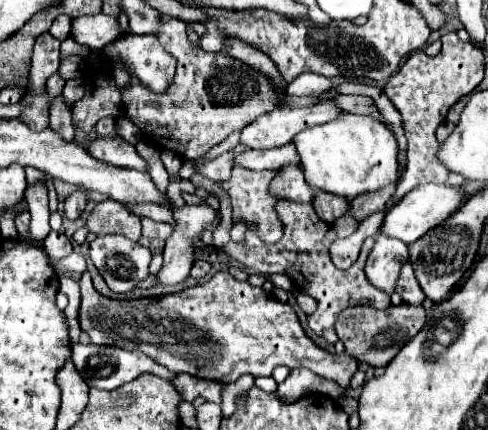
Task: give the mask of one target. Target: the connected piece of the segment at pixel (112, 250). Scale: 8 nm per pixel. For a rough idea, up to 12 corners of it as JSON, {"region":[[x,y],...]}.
{"region":[[121,234],[97,236],[89,256],[113,292],[149,276],[151,250]]}

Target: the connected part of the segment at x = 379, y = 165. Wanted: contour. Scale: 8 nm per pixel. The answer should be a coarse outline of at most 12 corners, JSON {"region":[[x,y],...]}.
{"region":[[343,110],[293,144],[307,184],[355,198],[399,178],[397,140]]}

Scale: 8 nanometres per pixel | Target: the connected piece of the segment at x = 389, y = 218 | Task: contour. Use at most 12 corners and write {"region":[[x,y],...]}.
{"region":[[421,184],[381,230],[405,244],[443,224],[469,198],[463,186]]}

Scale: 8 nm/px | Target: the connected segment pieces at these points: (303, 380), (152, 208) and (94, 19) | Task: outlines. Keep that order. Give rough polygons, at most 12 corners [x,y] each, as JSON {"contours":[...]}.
{"contours":[[[291,372],[277,386],[285,404],[305,394],[345,400],[341,386],[313,372]],[[154,204],[124,205],[138,217],[173,222],[171,210]],[[79,16],[71,26],[79,44],[99,50],[123,38],[117,16]]]}

